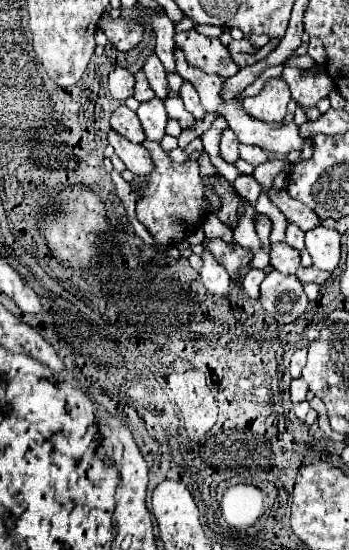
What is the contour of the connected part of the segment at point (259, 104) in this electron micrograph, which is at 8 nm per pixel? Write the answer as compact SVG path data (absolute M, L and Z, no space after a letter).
M275 77L269 79L263 87L263 91L255 97L247 97L243 101L243 109L265 123L281 123L287 113L287 103L289 103L289 87L283 79Z

